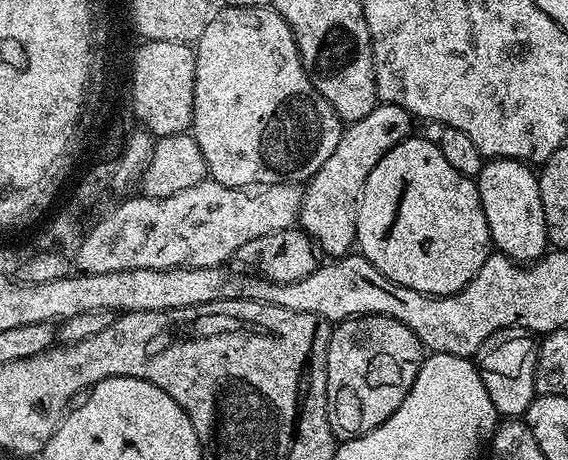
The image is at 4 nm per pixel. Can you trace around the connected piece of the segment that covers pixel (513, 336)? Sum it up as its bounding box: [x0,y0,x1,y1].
[475,328,538,420]

